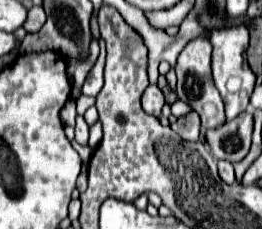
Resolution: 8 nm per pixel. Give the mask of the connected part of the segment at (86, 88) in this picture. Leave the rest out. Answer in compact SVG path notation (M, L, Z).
M99 39L100 53L96 60L96 65L92 67L92 71L88 73L84 85L82 85L82 95L98 95L98 91L102 89L102 83L104 83L104 66L106 59L106 44L105 41Z

